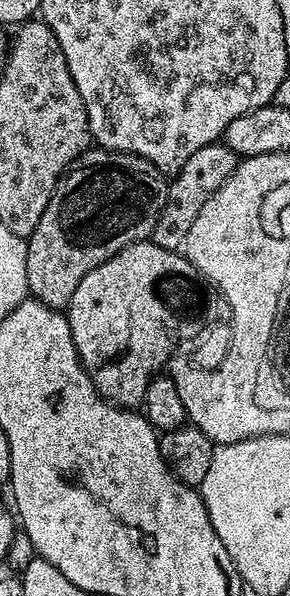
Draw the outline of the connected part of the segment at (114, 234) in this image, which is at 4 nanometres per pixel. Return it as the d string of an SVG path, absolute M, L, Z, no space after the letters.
M99 146L89 147L77 160L72 161L67 172L61 176L34 234L27 237L26 282L33 300L40 300L47 308L67 309L78 282L90 274L102 262L118 254L126 246L147 241L154 230L154 222L162 214L162 206L168 197L169 181L146 158L129 152L109 152Z

